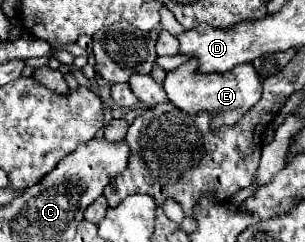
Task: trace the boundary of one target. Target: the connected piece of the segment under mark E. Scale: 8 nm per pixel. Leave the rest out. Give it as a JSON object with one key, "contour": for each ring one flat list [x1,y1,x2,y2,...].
{"contour":[[189,60,183,66,167,72,165,76,165,92,169,100,187,114,199,114,203,110,209,110,213,114,211,128,217,126,235,126,247,110,251,110,259,98,261,98,261,80,257,76,257,70,253,64,239,64,229,72,197,72,197,60]]}

